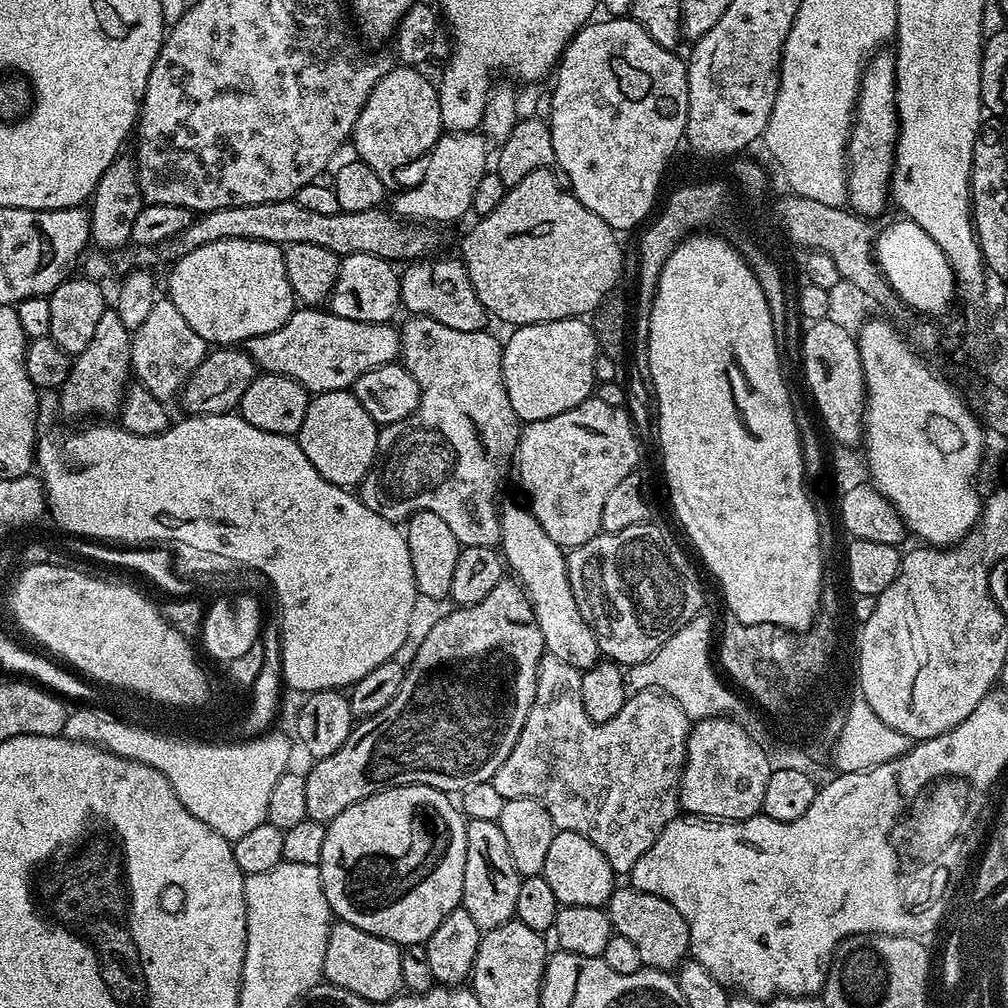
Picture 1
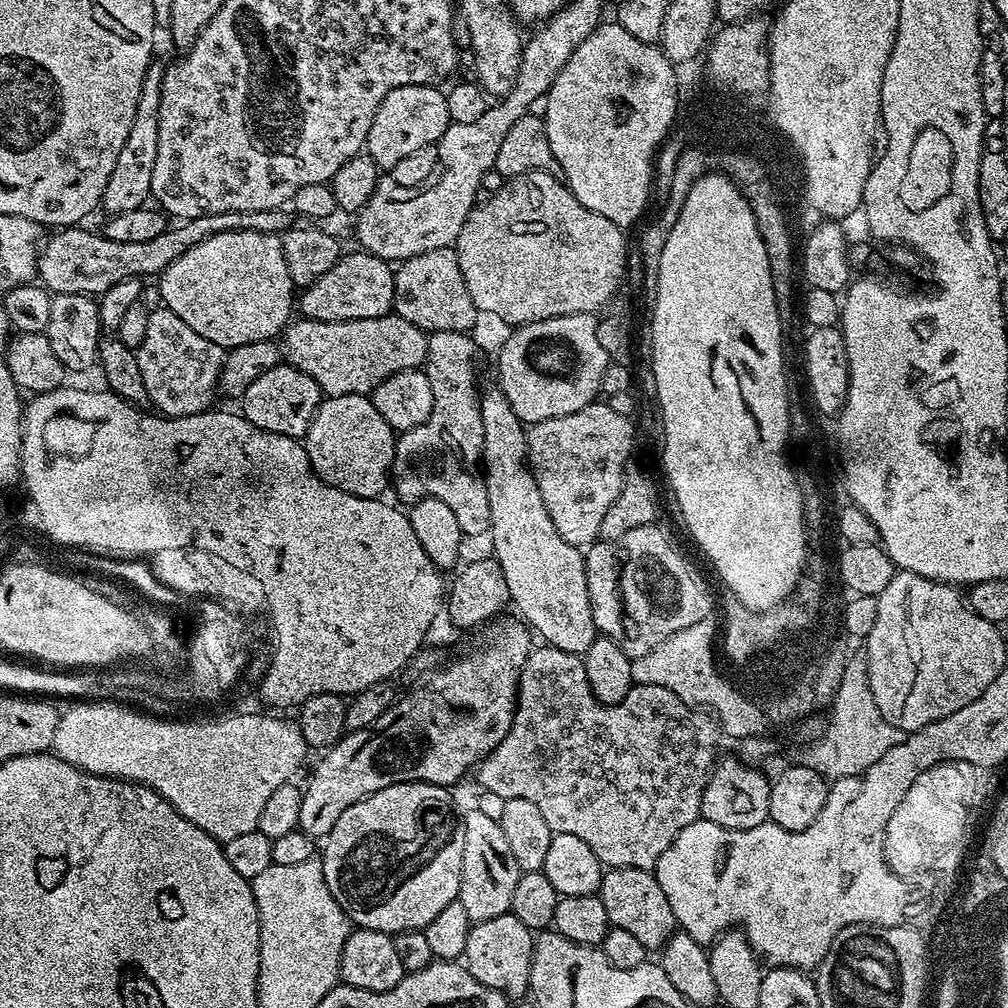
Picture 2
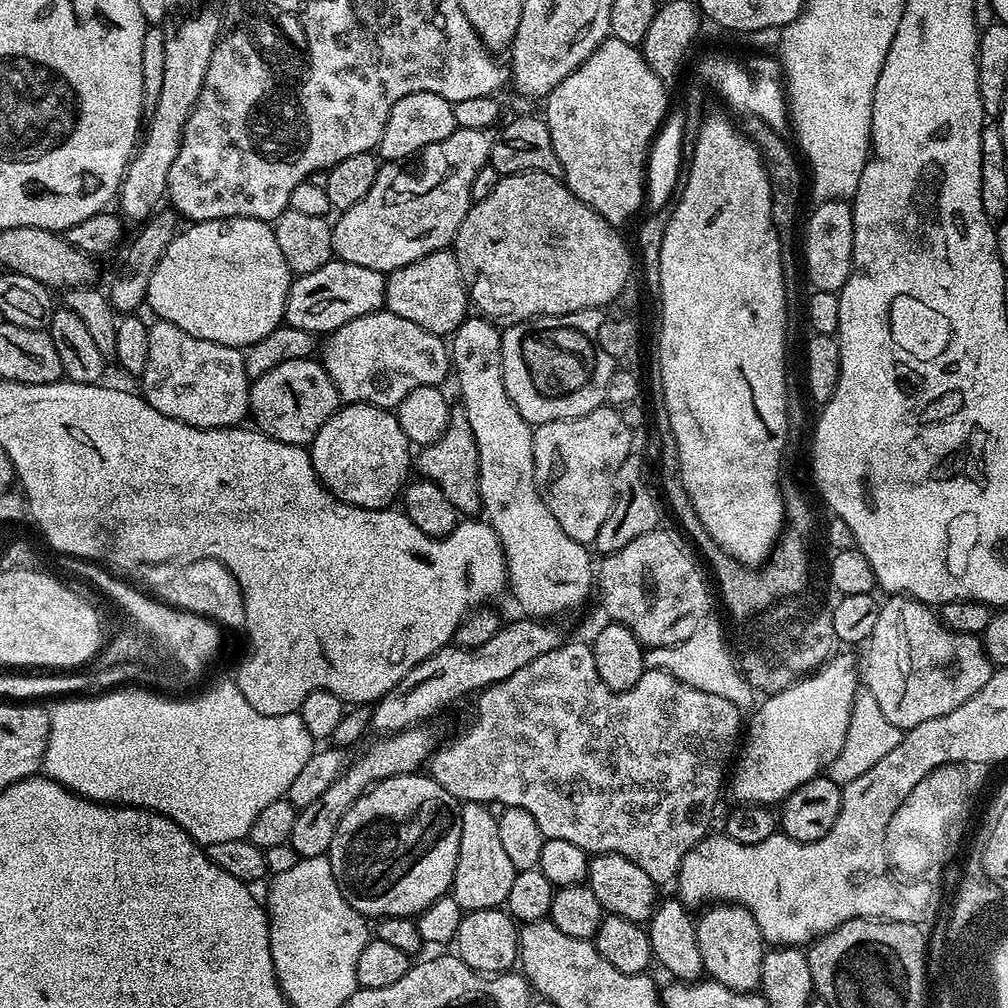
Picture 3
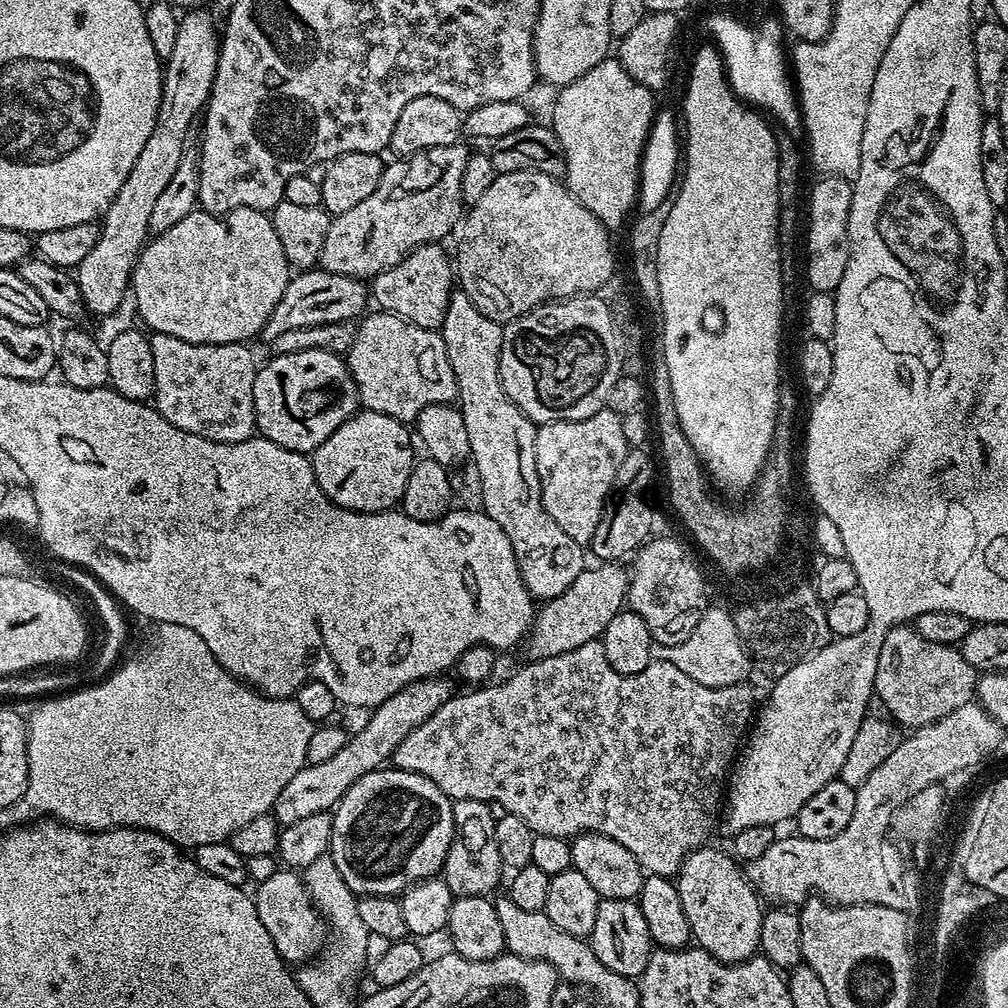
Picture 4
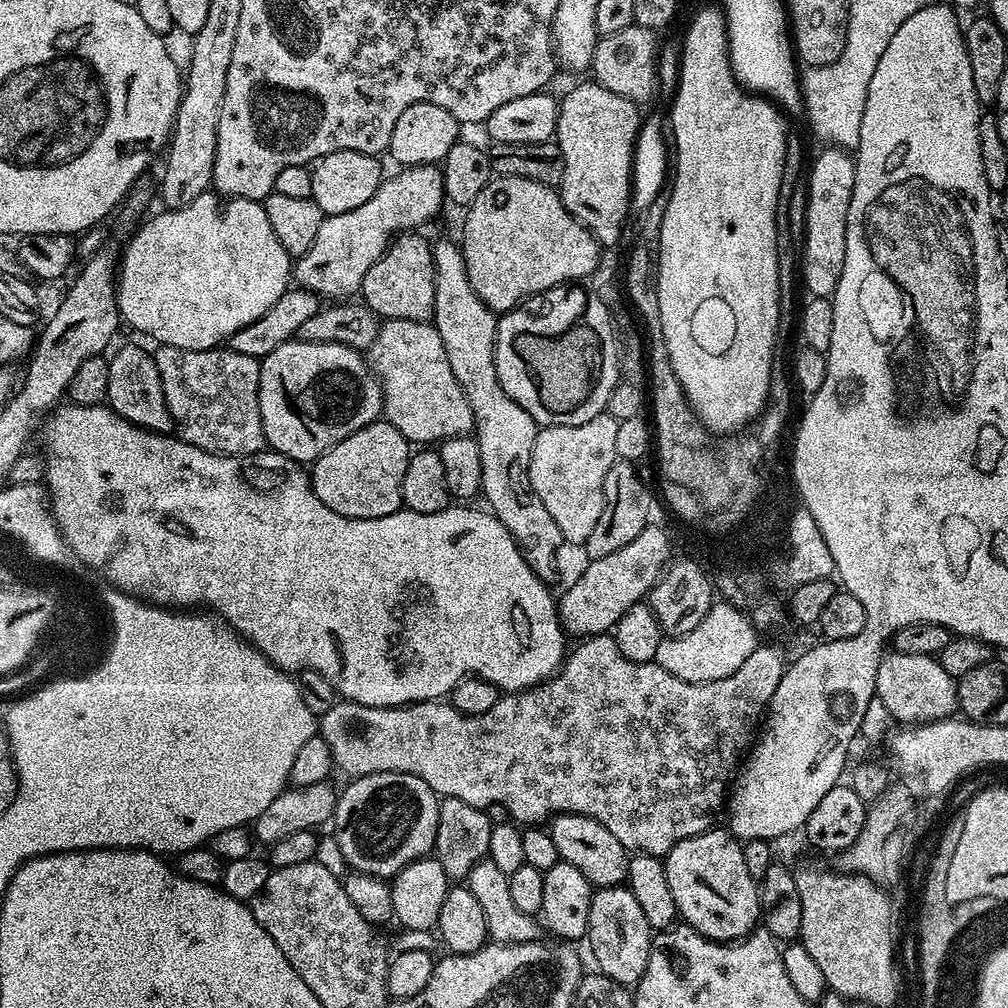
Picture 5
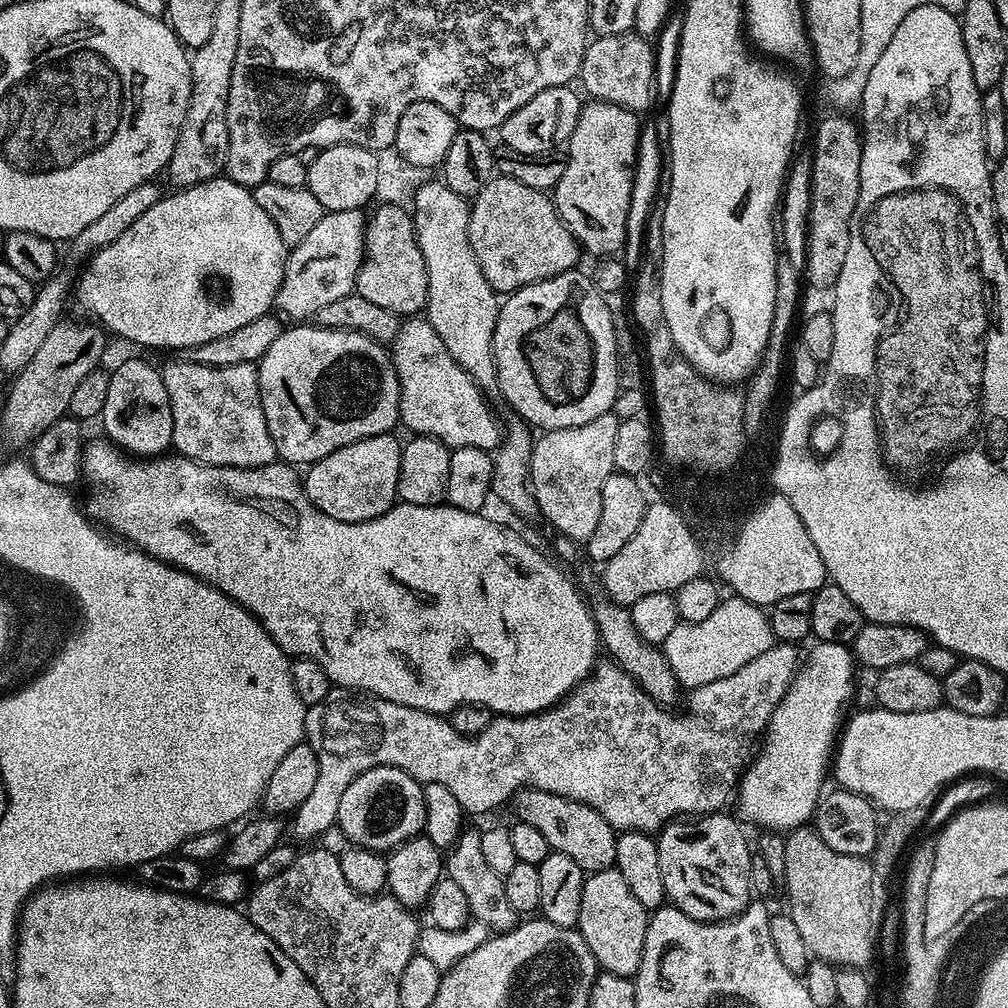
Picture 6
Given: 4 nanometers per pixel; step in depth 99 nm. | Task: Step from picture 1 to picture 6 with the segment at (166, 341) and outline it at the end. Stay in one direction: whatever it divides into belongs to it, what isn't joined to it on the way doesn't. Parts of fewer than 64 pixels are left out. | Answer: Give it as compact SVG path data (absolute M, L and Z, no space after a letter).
M187 358L163 365L162 375L172 411L172 448L179 455L210 466L257 468L277 463L276 447L266 426L266 414L260 401L260 373L256 364L238 366L202 366Z

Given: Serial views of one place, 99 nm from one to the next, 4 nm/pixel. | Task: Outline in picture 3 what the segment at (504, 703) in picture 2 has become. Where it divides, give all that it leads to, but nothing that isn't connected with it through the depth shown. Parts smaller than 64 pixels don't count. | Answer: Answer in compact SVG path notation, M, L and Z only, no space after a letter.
M428 726L406 728L402 732L393 732L383 738L376 738L376 741L365 752L357 754L356 761L353 764L351 761L333 784L326 786L324 794L314 798L314 802L310 802L310 806L297 811L294 830L290 830L290 838L288 839L292 849L301 858L325 855L334 834L338 830L338 822L341 816L359 796L363 796L378 780L419 773L423 769L420 767L423 764L425 767L429 763L437 744L438 740L432 737L432 732L428 729Z

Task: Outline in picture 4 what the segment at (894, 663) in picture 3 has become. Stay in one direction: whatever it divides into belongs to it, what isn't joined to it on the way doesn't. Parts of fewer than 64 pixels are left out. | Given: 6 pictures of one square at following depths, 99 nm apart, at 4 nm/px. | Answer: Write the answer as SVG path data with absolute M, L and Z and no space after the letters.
M897 626L891 628L882 642L882 654L878 654L878 674L876 675L876 687L874 689L878 700L884 703L884 708L889 717L897 725L915 730L922 726L922 722L931 722L935 719L946 718L958 706L969 703L976 691L978 674L966 658L962 658L959 647L951 644L939 644L938 642L926 642L922 634L916 632L912 626Z

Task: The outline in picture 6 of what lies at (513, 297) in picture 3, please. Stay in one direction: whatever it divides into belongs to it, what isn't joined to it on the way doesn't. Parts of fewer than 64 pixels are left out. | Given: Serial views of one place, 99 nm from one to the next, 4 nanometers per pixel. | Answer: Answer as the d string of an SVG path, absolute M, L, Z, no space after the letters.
M493 175L486 186L470 204L468 213L468 233L470 246L474 250L474 258L478 258L478 266L482 266L482 274L486 274L486 282L498 294L517 292L522 286L532 284L535 280L545 280L563 272L571 272L582 257L582 249L578 241L572 237L570 230L556 213L553 197L546 192L539 192L530 186L522 186L509 176Z

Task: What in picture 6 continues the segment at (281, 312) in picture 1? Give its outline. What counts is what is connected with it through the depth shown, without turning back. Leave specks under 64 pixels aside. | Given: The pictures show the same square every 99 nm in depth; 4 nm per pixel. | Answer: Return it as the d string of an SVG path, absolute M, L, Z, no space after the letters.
M227 178L207 180L189 188L172 190L172 193L161 195L150 210L142 214L128 227L124 234L119 235L114 242L87 257L84 273L80 276L80 285L76 288L76 296L80 299L80 308L89 312L93 321L99 322L113 337L121 336L132 344L141 344L144 348L181 348L187 350L198 346L202 342L210 342L214 338L222 338L222 334L230 334L230 330L239 330L246 326L246 322L254 322L254 318L269 315L276 303L276 295L282 282L284 262L286 259L286 245L278 234L278 226L270 222L266 210L254 202L251 191L241 184Z

